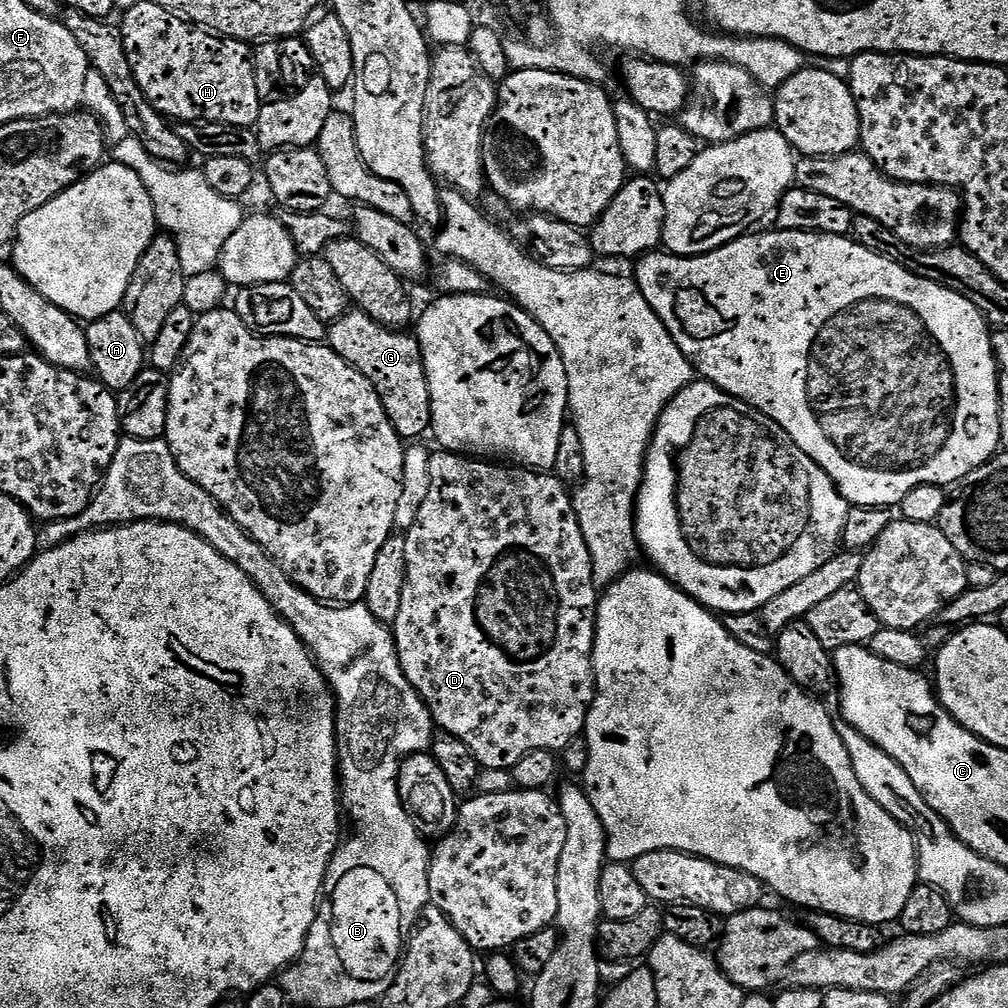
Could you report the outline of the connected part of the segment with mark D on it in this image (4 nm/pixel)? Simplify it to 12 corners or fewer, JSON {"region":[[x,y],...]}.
{"region":[[431,453],[402,670],[481,769],[584,736],[573,493]]}

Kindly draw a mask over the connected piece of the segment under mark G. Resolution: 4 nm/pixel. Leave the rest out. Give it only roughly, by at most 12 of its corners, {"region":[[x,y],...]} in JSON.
{"region":[[359,310],[326,343],[374,386],[394,430],[432,427],[420,341]]}

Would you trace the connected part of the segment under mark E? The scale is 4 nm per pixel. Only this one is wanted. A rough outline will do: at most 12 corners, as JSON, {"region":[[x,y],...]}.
{"region":[[848,236],[653,250],[703,379],[849,505],[1002,444],[974,302]]}

